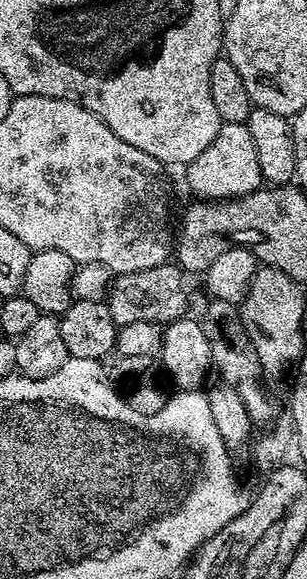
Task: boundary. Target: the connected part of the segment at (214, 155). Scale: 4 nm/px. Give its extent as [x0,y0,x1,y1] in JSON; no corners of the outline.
[185,123,264,201]

